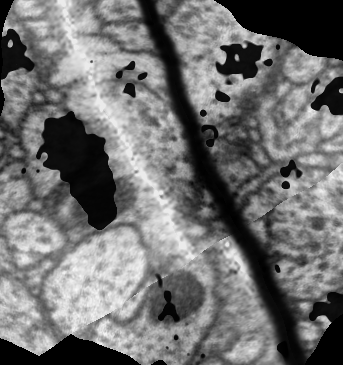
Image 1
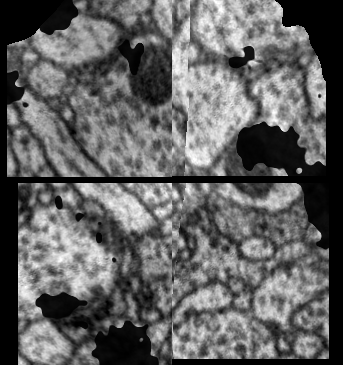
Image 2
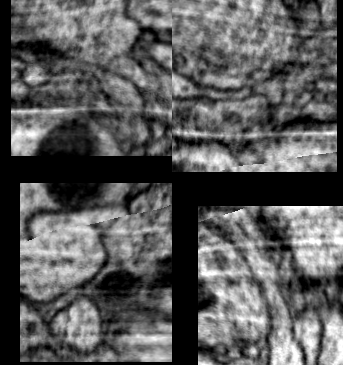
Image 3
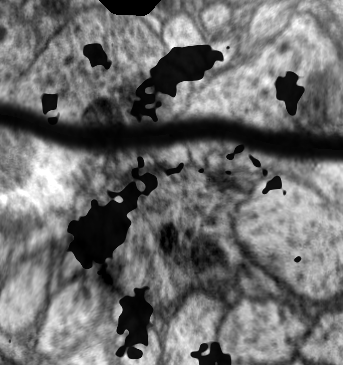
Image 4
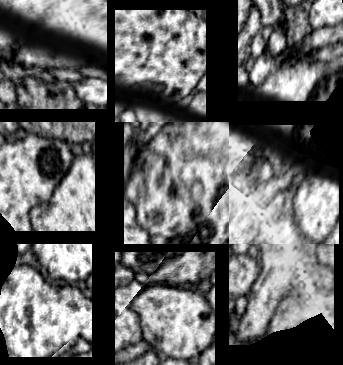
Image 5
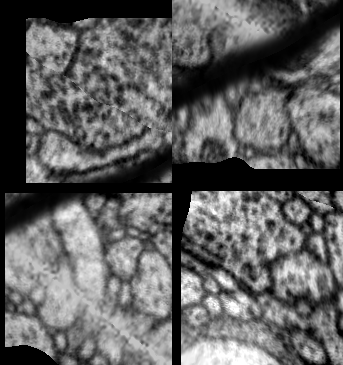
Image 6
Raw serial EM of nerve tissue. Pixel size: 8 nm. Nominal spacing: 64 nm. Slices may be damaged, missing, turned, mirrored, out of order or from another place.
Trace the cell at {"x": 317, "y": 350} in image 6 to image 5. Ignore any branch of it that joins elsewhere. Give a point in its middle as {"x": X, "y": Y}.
{"x": 100, "y": 92}

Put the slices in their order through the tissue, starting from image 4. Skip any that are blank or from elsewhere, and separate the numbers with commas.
4, 5, 3, 1, 2, 6

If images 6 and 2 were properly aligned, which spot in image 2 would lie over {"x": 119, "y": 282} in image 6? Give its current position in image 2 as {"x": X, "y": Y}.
{"x": 22, "y": 130}

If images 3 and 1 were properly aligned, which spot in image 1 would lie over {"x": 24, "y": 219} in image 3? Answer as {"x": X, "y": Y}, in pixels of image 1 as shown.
{"x": 124, "y": 328}

